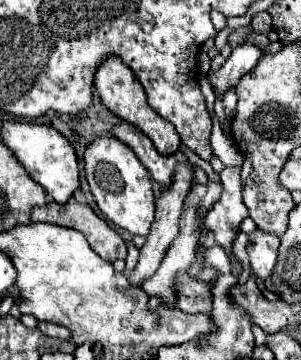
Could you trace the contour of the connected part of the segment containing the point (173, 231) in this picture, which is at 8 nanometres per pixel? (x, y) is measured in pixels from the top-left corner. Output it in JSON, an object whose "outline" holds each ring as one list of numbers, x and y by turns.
{"outline":[[178,164,176,172,174,172,174,180,172,180,172,186,168,190,162,192,162,196,156,200,156,220,154,220,154,228,150,230,150,236,146,236,146,244,140,248,140,258,138,258,138,264,136,268,132,270,128,282,132,286,142,286,160,266,162,258,166,256,166,250,170,248,172,240,178,236,180,232,180,214,182,214,182,206,184,206,184,200,188,196,188,190,192,186,192,166,190,164]]}

